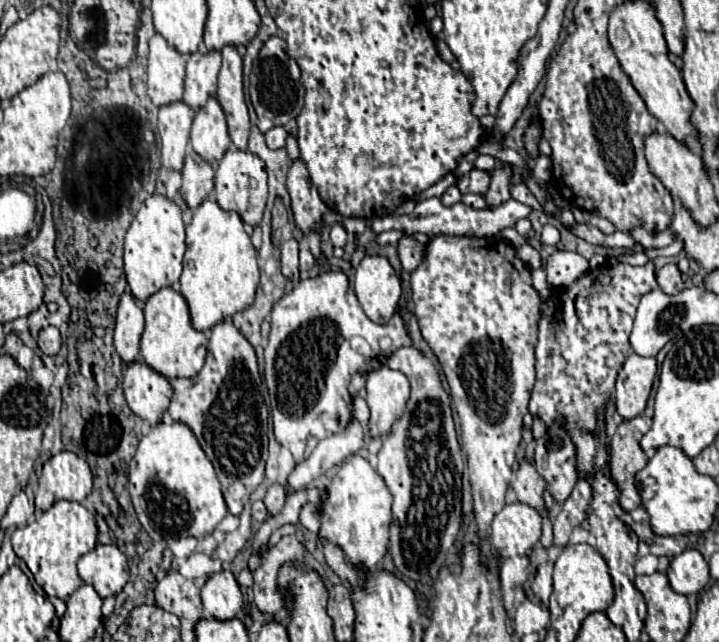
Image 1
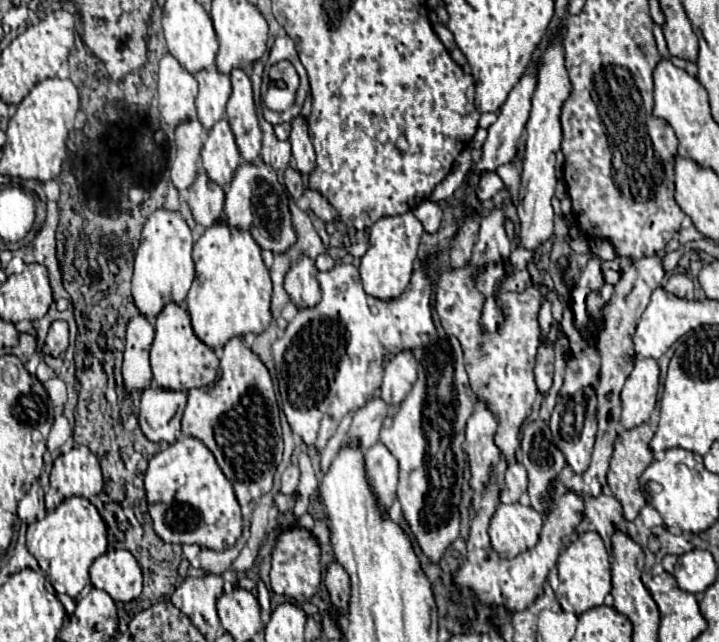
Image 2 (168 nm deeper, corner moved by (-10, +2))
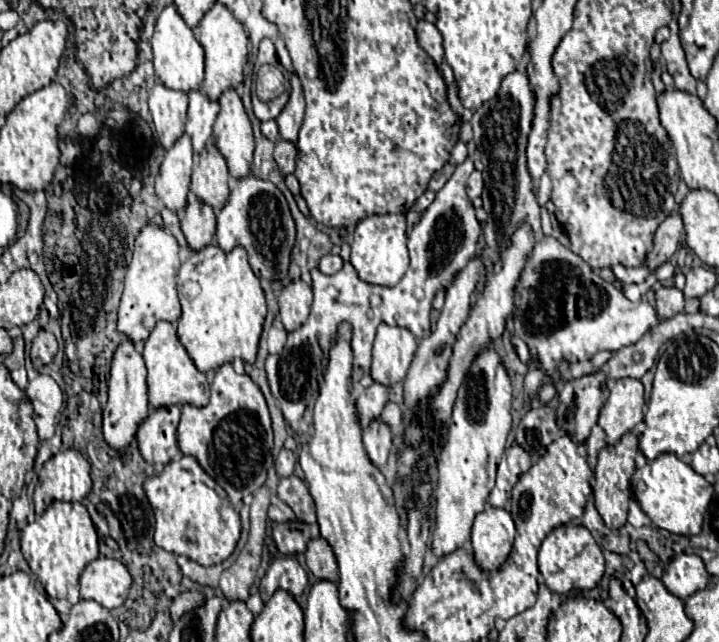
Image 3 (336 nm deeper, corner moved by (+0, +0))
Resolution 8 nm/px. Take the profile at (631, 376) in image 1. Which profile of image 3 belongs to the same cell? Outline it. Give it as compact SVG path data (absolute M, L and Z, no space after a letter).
M620 378L614 382L614 386L610 388L608 400L600 410L600 418L598 418L598 426L606 432L606 444L616 444L620 442L620 438L630 432L638 422L642 422L644 418L644 388L640 380L634 378Z

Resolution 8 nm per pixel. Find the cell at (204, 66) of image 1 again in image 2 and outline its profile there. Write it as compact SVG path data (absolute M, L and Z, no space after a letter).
M212 68L212 70L196 72L194 78L200 84L200 92L196 96L198 120L206 130L210 130L224 116L224 108L232 92L230 76Z

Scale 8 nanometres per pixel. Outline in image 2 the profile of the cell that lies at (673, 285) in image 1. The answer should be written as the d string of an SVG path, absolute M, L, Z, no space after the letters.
M672 274L670 278L666 278L662 282L662 288L680 296L680 298L686 298L686 300L694 298L694 282L684 274Z

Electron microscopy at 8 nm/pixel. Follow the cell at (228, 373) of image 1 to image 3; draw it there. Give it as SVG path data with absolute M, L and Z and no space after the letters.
M230 364L216 370L210 392L208 406L182 406L178 446L182 454L196 458L206 474L214 482L220 482L232 504L238 506L246 494L254 494L266 482L266 472L274 466L270 414L252 378L248 374L236 374Z

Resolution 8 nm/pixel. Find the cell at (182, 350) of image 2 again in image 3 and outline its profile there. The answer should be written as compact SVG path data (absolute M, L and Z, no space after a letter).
M158 322L152 330L150 338L144 342L144 362L148 368L148 394L150 394L150 406L206 406L210 386L206 380L206 374L202 374L192 358L186 354L184 346L180 344L176 336L176 328L170 322Z

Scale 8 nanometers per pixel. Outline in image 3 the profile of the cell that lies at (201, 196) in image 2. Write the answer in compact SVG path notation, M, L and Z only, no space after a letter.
M194 196L188 198L188 206L180 216L180 224L186 236L186 242L194 252L214 242L214 234L216 234L214 210L208 204L200 202L198 198Z

